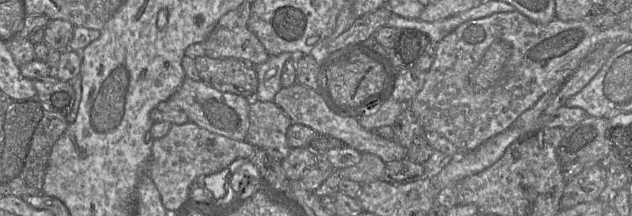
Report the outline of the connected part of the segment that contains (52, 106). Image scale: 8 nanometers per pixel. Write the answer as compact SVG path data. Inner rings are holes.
M54 74L32 80L37 97L48 111L67 116L72 110L75 92L70 81L63 81Z

